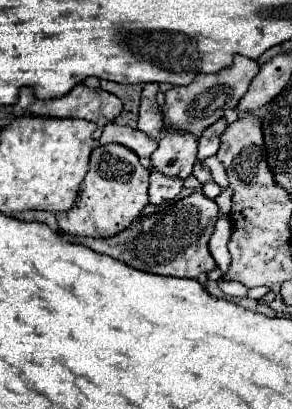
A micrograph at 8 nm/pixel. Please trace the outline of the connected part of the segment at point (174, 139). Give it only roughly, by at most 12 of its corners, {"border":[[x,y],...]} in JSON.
{"border":[[165,128],[153,168],[187,178],[197,162],[197,138]]}

